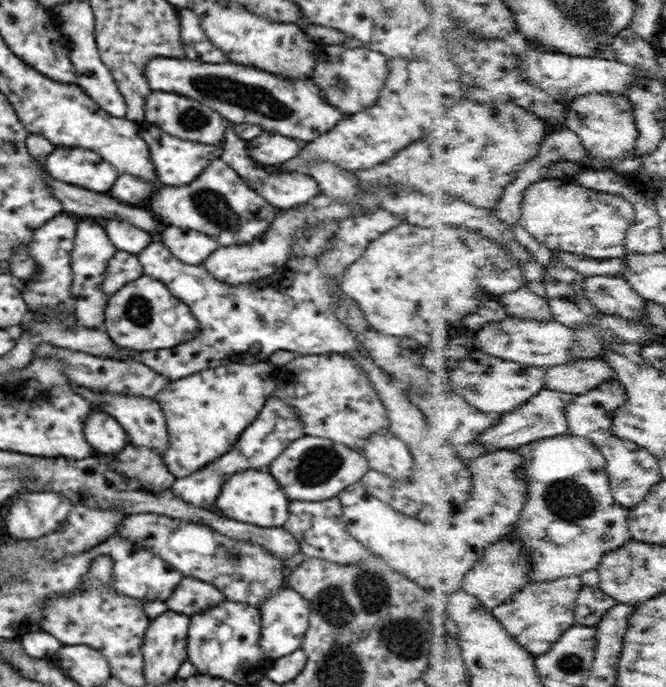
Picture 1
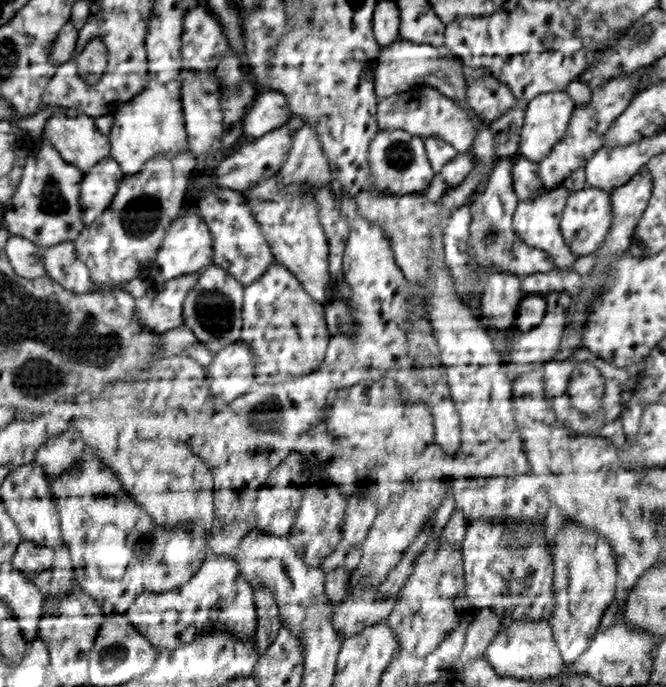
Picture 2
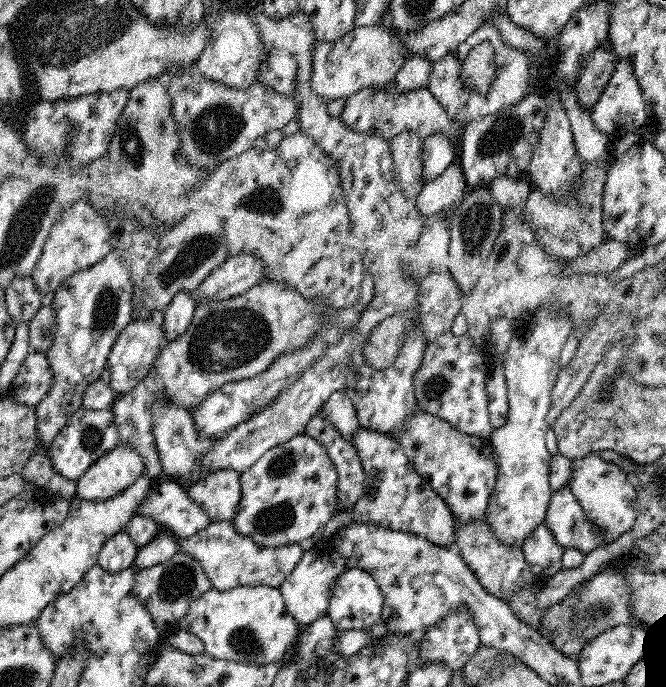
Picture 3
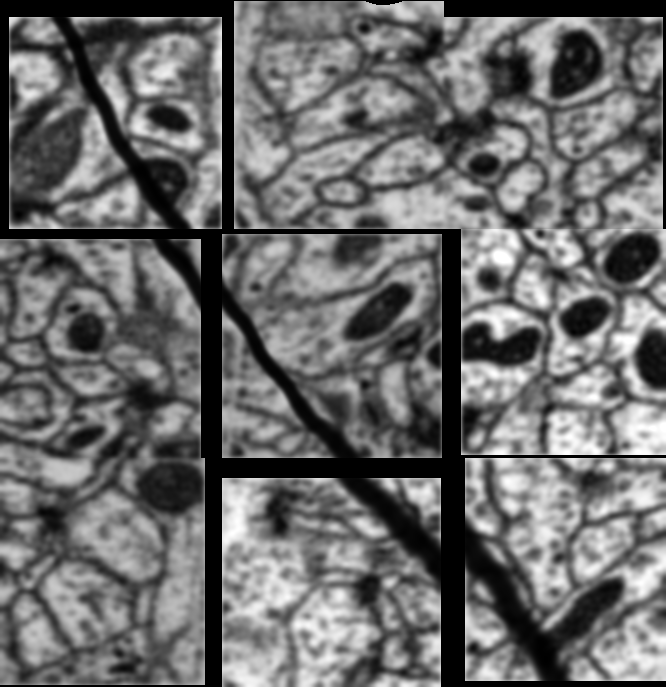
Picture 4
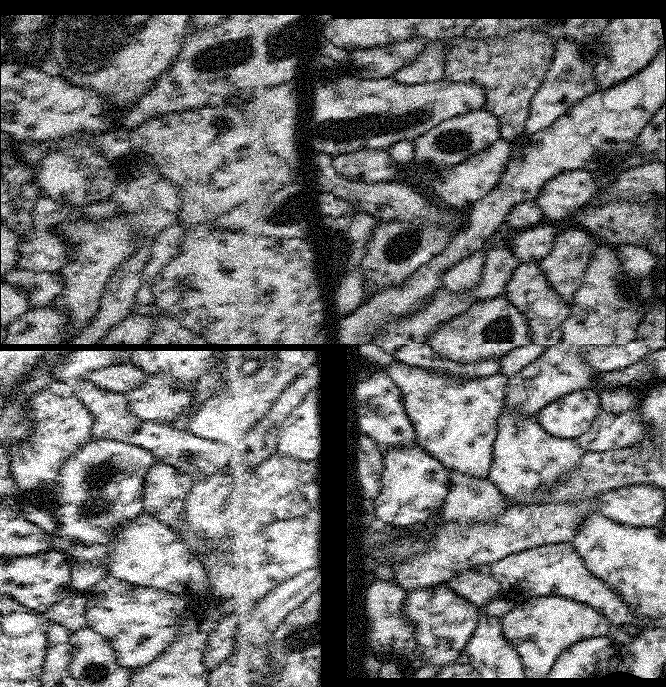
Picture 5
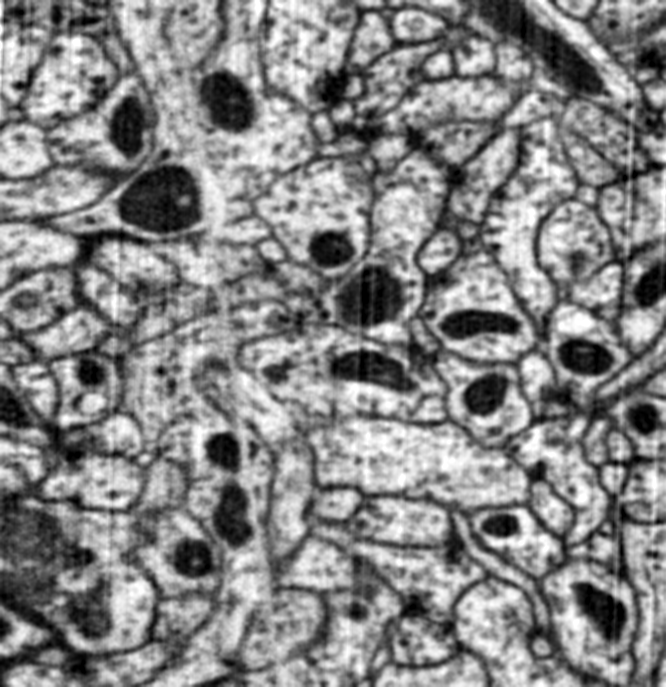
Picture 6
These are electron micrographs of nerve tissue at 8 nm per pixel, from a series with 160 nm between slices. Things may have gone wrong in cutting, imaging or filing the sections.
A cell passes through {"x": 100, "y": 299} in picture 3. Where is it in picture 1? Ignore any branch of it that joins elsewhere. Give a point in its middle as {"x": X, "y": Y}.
{"x": 244, "y": 95}

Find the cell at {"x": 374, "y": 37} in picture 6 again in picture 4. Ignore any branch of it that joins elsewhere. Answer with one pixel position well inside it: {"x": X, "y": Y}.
{"x": 393, "y": 656}

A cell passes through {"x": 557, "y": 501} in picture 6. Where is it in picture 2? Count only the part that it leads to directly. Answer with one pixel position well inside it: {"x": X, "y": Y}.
{"x": 537, "y": 222}

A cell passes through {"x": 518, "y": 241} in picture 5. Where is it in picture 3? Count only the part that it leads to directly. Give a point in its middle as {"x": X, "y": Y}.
{"x": 161, "y": 548}

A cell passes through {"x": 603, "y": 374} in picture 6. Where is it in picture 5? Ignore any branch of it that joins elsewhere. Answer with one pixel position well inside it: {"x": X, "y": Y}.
{"x": 543, "y": 309}

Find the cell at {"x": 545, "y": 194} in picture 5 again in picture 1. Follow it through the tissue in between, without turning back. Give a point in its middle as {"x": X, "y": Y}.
{"x": 83, "y": 167}

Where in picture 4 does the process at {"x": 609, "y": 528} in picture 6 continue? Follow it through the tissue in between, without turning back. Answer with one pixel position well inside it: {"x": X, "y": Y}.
{"x": 577, "y": 133}

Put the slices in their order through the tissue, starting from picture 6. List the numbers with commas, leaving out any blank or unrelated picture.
6, 4, 3, 5, 1, 2

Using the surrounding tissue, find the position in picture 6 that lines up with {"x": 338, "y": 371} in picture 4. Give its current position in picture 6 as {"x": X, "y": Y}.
{"x": 355, "y": 329}

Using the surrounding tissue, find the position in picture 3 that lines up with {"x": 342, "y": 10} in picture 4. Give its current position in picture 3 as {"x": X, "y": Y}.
{"x": 4, "y": 253}

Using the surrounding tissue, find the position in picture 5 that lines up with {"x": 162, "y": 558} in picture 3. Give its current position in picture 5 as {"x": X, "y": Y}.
{"x": 557, "y": 240}

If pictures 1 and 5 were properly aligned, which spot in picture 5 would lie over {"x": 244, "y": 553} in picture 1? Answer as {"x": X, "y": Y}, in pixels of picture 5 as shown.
{"x": 409, "y": 545}

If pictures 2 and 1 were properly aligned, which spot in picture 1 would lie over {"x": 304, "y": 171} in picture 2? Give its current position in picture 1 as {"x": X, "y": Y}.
{"x": 167, "y": 398}

